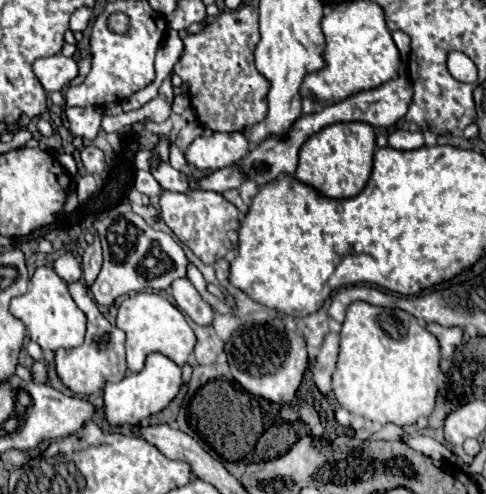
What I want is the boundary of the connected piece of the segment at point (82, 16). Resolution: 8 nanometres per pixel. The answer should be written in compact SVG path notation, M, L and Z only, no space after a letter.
M88 6L78 8L70 18L70 30L74 30L74 32L76 30L86 30L90 18L92 18L92 8L88 8Z

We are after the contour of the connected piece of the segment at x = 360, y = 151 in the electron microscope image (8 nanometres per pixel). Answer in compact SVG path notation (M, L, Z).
M338 122L326 126L302 144L294 176L328 198L352 198L362 192L372 174L374 148L376 140L370 124Z

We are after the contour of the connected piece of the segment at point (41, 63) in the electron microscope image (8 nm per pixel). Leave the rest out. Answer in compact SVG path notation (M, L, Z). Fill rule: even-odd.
M54 54L48 58L38 58L32 64L32 70L46 92L64 90L70 80L78 76L78 64L74 58L66 58L62 54Z

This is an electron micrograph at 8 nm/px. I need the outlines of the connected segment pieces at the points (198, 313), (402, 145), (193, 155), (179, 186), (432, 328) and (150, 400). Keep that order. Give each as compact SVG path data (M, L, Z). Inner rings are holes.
M176 280L172 284L172 296L178 304L178 308L188 314L196 324L200 326L210 326L212 324L212 318L214 318L214 312L212 308L200 298L200 294L196 292L196 288L192 286L190 280Z
M392 130L388 136L388 146L396 150L418 150L424 146L422 132L408 132L408 130Z
M216 132L212 136L196 138L184 152L184 158L198 170L220 170L238 162L246 154L248 140L240 132Z
M156 164L154 170L152 170L154 178L160 182L160 186L164 190L172 190L172 192L188 192L188 178L178 172L176 168L172 168L170 164Z
M432 322L432 324L426 324L426 330L438 338L442 358L452 356L452 352L462 344L462 336L464 336L462 328L446 328L446 326Z
M150 354L146 366L138 374L128 374L116 384L104 386L104 418L110 426L136 426L138 422L150 418L164 410L182 386L182 370L170 358L162 354Z

